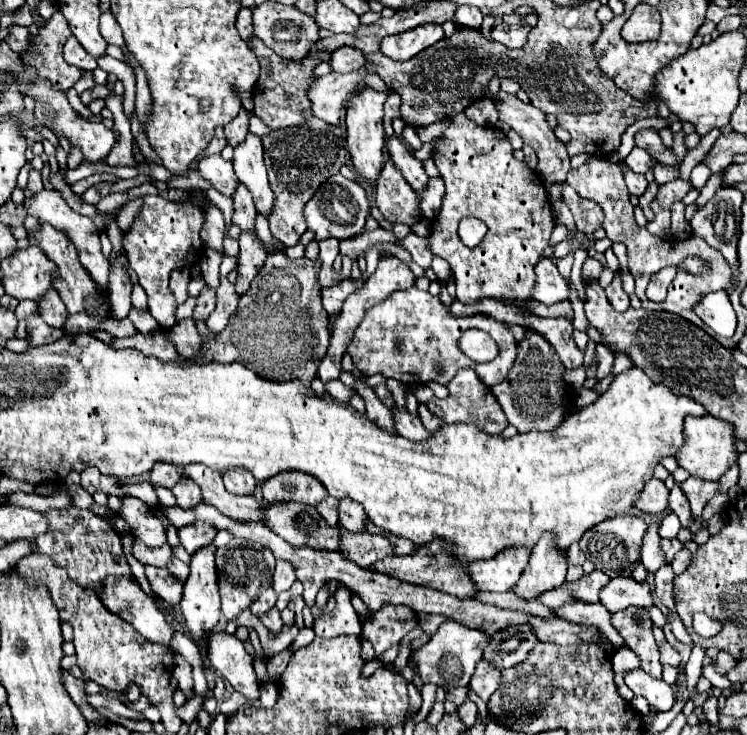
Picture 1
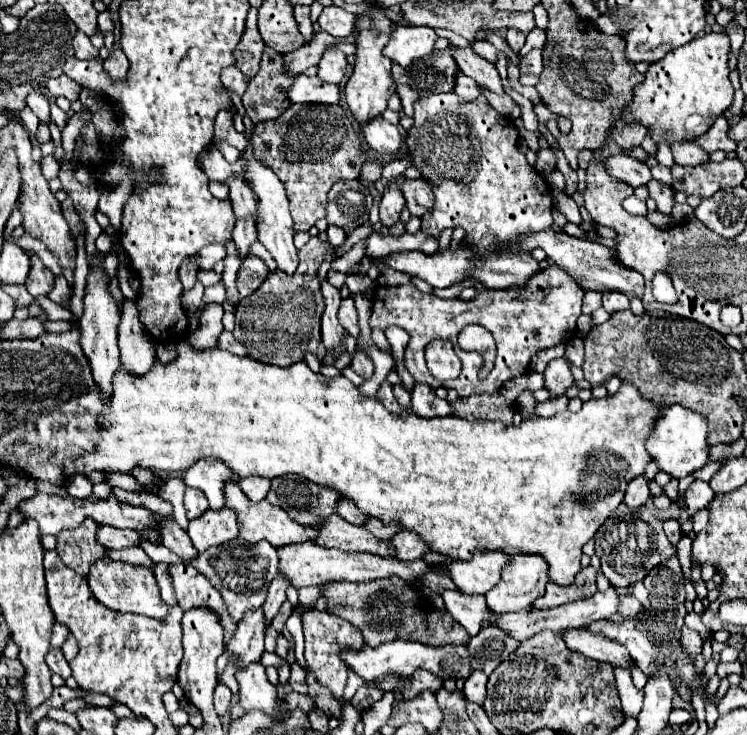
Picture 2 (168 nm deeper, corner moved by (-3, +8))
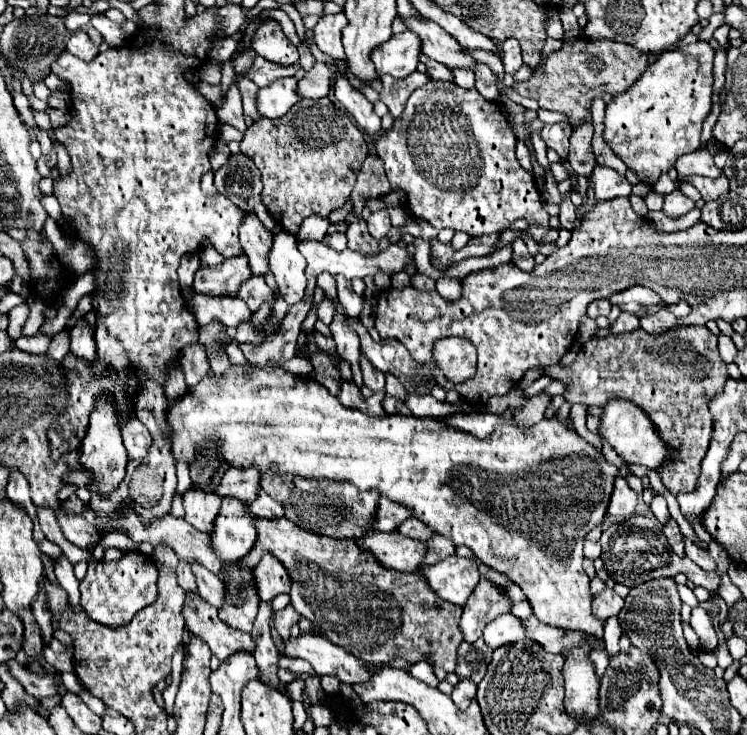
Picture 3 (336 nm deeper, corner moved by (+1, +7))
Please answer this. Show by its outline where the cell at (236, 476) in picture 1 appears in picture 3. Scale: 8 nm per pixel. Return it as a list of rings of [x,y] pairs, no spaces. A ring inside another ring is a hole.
[[[263,489],[257,491],[257,497],[251,503],[247,503],[247,507],[249,507],[249,511],[253,515],[265,517],[265,519],[275,519],[275,517],[283,515],[283,505],[279,505],[277,501],[273,501]]]

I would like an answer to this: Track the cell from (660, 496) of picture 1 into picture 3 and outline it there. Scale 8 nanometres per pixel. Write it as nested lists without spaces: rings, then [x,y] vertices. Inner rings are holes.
[[[617,477],[607,513],[619,515],[619,517],[629,517],[635,513],[635,505],[637,505],[637,493],[629,487],[629,483],[623,477]]]

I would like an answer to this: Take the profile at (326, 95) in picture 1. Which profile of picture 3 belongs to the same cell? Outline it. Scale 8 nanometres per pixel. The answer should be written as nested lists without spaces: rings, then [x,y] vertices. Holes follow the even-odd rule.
[[[285,77],[285,79],[271,83],[269,87],[259,89],[257,109],[261,117],[277,119],[277,117],[283,117],[299,99],[301,95],[297,93],[297,79]]]

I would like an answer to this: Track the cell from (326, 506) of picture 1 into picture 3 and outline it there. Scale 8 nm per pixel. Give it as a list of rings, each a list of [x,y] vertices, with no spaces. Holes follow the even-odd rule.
[[[381,497],[381,499],[379,499],[379,505],[377,505],[377,509],[375,509],[375,517],[373,517],[373,521],[369,523],[369,527],[371,527],[373,531],[395,531],[397,525],[399,525],[401,521],[405,521],[407,517],[411,517],[409,509],[405,509],[405,507],[399,505],[399,503],[389,501],[387,497]]]

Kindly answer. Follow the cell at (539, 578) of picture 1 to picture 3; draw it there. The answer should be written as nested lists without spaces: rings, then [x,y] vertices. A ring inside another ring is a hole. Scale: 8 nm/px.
[[[481,577],[461,615],[459,625],[463,629],[463,639],[469,643],[477,641],[483,633],[483,627],[499,613],[507,613],[509,609],[511,599],[507,595],[507,589],[487,577]]]

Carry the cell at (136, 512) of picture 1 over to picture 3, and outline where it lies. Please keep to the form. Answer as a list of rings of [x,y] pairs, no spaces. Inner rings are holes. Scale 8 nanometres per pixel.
[[[191,561],[189,563],[195,579],[197,579],[197,589],[199,589],[199,595],[209,601],[211,605],[215,607],[221,607],[223,605],[223,599],[225,599],[225,587],[223,587],[223,581],[207,571],[203,565],[199,565],[199,561]]]

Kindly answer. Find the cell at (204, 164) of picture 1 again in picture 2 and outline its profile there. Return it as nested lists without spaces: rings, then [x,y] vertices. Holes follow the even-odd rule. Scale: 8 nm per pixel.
[[[231,178],[227,182],[229,190],[231,190],[231,202],[233,202],[233,210],[235,216],[245,220],[245,218],[253,218],[255,222],[259,222],[259,214],[257,214],[257,200],[255,200],[255,192],[251,192],[251,188],[245,184],[243,178]]]

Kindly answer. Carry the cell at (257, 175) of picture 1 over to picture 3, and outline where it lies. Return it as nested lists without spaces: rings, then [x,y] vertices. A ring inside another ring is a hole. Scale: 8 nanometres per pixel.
[[[281,229],[273,233],[273,245],[269,249],[269,269],[275,275],[277,287],[283,299],[293,305],[303,297],[305,291],[305,259],[297,249],[295,237]]]

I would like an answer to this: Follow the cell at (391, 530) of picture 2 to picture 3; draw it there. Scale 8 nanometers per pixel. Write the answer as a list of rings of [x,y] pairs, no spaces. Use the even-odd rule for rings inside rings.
[[[415,517],[405,519],[405,521],[397,527],[397,531],[399,531],[401,535],[411,537],[411,539],[417,539],[417,541],[427,541],[427,537],[433,535],[433,531],[431,531],[425,523],[421,523],[419,519],[415,519]]]

